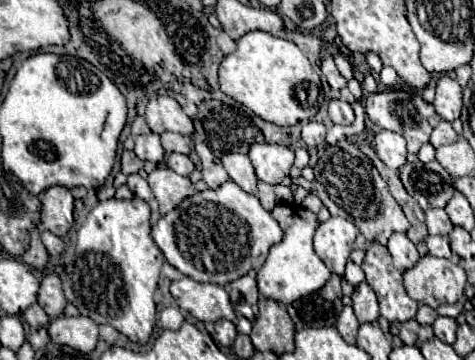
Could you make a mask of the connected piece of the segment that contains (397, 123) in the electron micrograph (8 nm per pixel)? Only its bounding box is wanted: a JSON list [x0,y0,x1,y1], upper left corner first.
[364,89,440,153]

